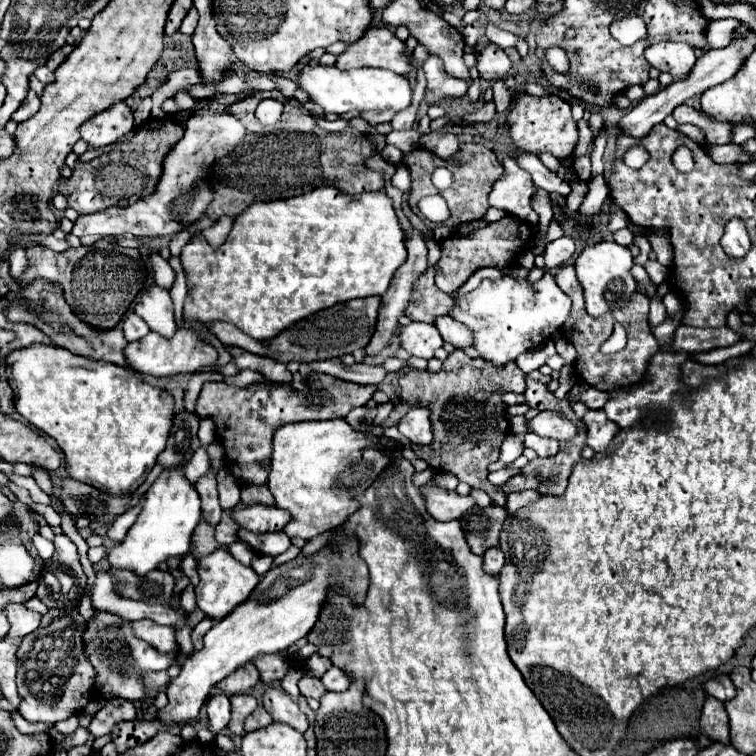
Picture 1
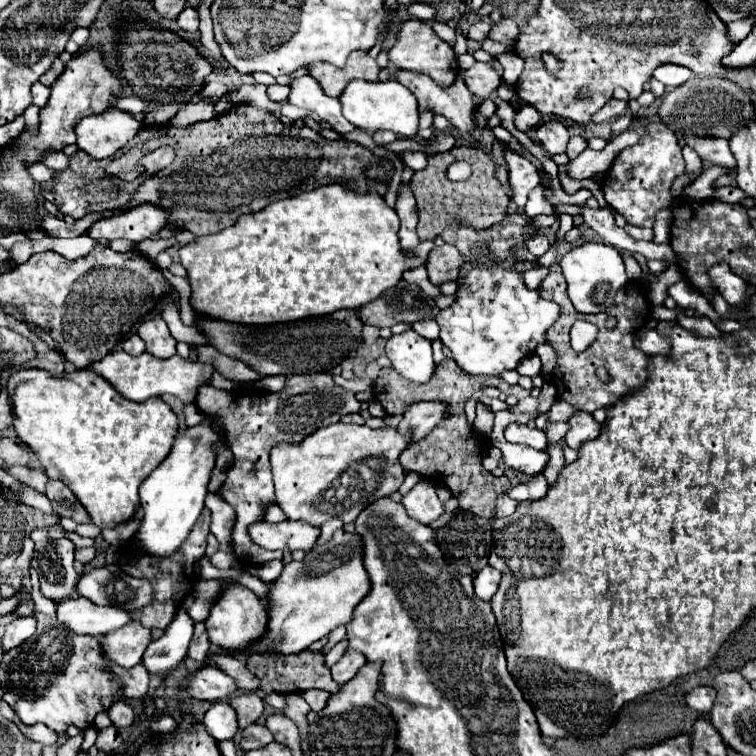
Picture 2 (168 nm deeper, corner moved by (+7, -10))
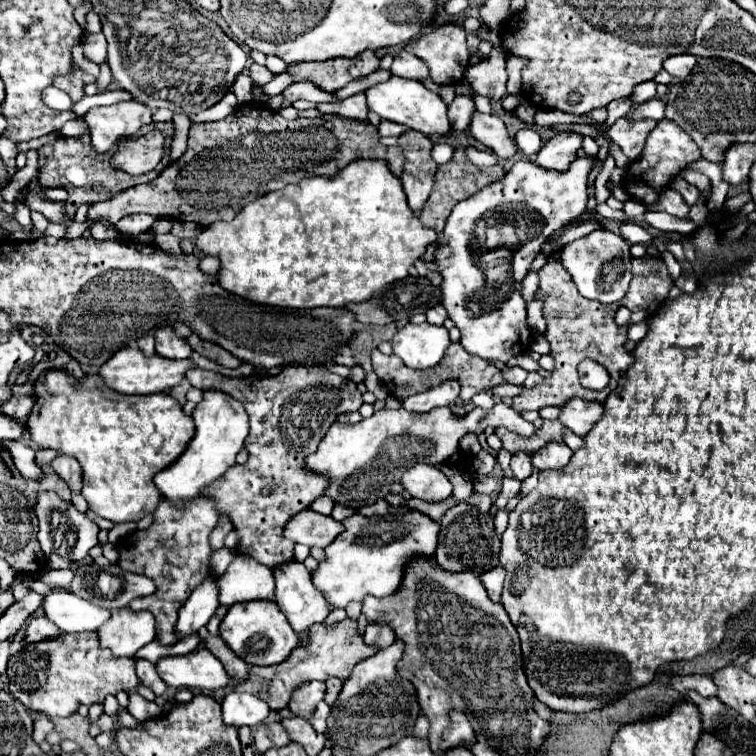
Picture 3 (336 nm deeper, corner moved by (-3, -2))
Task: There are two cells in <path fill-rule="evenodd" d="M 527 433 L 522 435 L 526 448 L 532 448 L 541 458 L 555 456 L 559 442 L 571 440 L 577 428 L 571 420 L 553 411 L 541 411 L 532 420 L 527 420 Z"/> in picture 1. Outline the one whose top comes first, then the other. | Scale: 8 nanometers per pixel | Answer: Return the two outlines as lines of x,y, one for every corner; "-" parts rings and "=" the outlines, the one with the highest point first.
541,411
532,420
527,420
527,431
542,438
558,442
571,440
576,435
577,428
571,420
563,418
553,411
=
529,431
522,435
522,441
526,448
532,448
541,458
555,456
560,449
558,441
536,436

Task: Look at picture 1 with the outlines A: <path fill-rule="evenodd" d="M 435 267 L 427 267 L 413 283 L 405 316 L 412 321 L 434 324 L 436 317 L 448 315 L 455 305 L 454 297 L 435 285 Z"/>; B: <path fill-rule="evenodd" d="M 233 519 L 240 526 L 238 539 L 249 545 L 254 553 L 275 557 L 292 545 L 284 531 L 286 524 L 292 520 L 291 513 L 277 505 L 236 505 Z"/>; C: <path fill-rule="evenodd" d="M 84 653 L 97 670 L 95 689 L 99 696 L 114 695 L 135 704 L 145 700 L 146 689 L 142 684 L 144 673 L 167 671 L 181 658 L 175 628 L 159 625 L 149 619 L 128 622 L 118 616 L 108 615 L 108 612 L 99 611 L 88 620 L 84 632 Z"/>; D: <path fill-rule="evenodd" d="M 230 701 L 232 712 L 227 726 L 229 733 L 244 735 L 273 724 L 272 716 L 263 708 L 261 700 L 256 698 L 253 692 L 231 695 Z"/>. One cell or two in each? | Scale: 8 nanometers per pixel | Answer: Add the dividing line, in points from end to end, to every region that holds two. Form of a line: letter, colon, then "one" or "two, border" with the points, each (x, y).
A: one
B: two, border (240, 529), (245, 528), (248, 531), (254, 532), (283, 531)
C: two, border (131, 622), (131, 630), (159, 651), (166, 652), (177, 647)
D: two, border (260, 703), (243, 721), (244, 732)

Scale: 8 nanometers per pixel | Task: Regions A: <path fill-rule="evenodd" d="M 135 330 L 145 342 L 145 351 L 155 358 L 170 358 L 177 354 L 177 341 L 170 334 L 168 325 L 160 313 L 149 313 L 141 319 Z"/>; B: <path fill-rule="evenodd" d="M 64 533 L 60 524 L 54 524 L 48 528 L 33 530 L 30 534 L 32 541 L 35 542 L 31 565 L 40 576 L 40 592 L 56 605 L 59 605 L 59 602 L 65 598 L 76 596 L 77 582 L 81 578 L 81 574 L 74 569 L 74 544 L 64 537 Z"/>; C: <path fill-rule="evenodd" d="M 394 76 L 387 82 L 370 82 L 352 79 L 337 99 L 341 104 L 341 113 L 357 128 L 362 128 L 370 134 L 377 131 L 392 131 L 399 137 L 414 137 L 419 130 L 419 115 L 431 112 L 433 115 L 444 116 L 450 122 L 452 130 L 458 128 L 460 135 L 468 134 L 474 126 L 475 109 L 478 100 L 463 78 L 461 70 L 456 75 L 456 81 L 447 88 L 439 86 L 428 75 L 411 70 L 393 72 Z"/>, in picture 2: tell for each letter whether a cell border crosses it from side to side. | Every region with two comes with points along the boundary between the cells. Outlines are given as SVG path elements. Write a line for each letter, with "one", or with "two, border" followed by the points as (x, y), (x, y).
A: one
B: one
C: two, border (393, 77), (415, 97), (416, 109), (419, 114)

